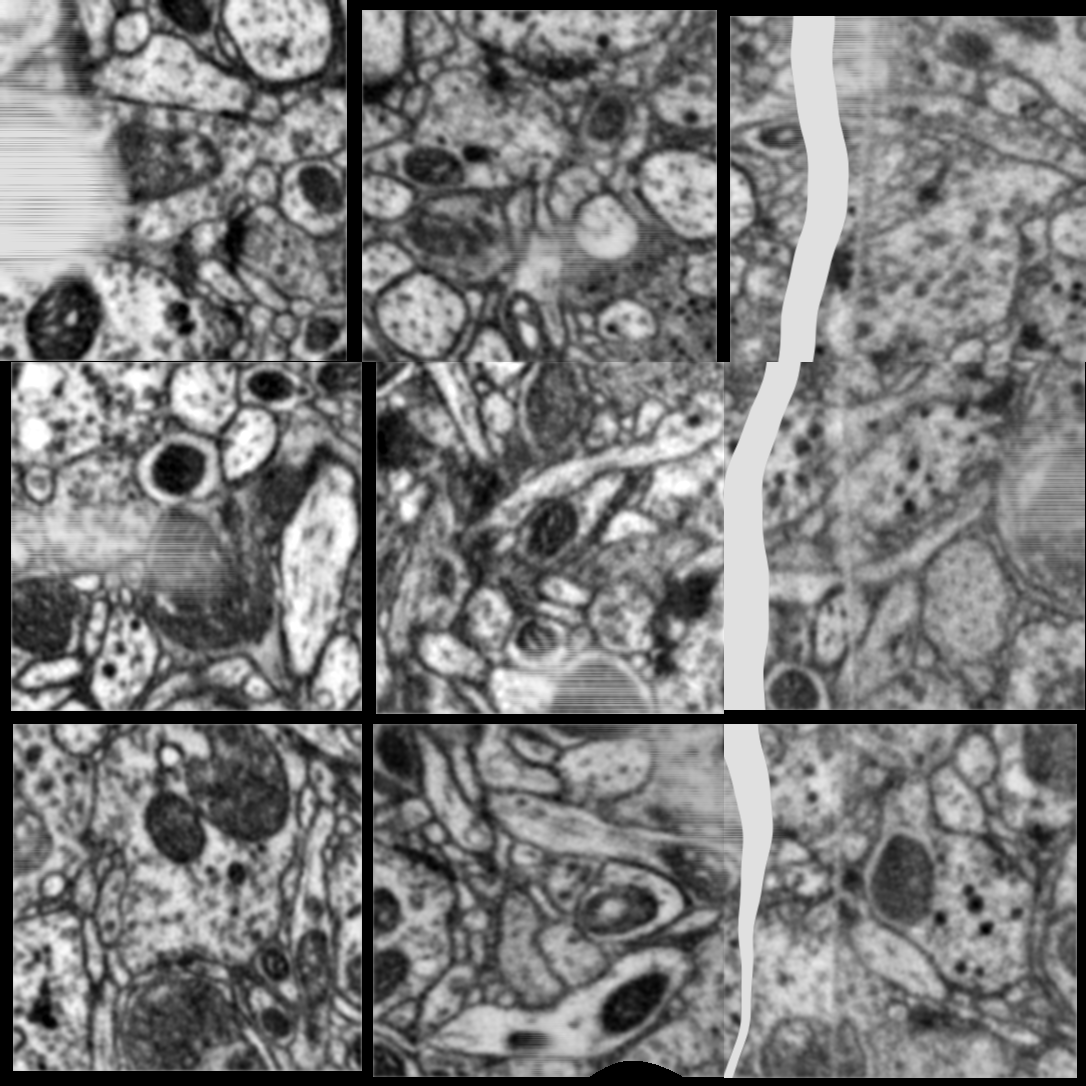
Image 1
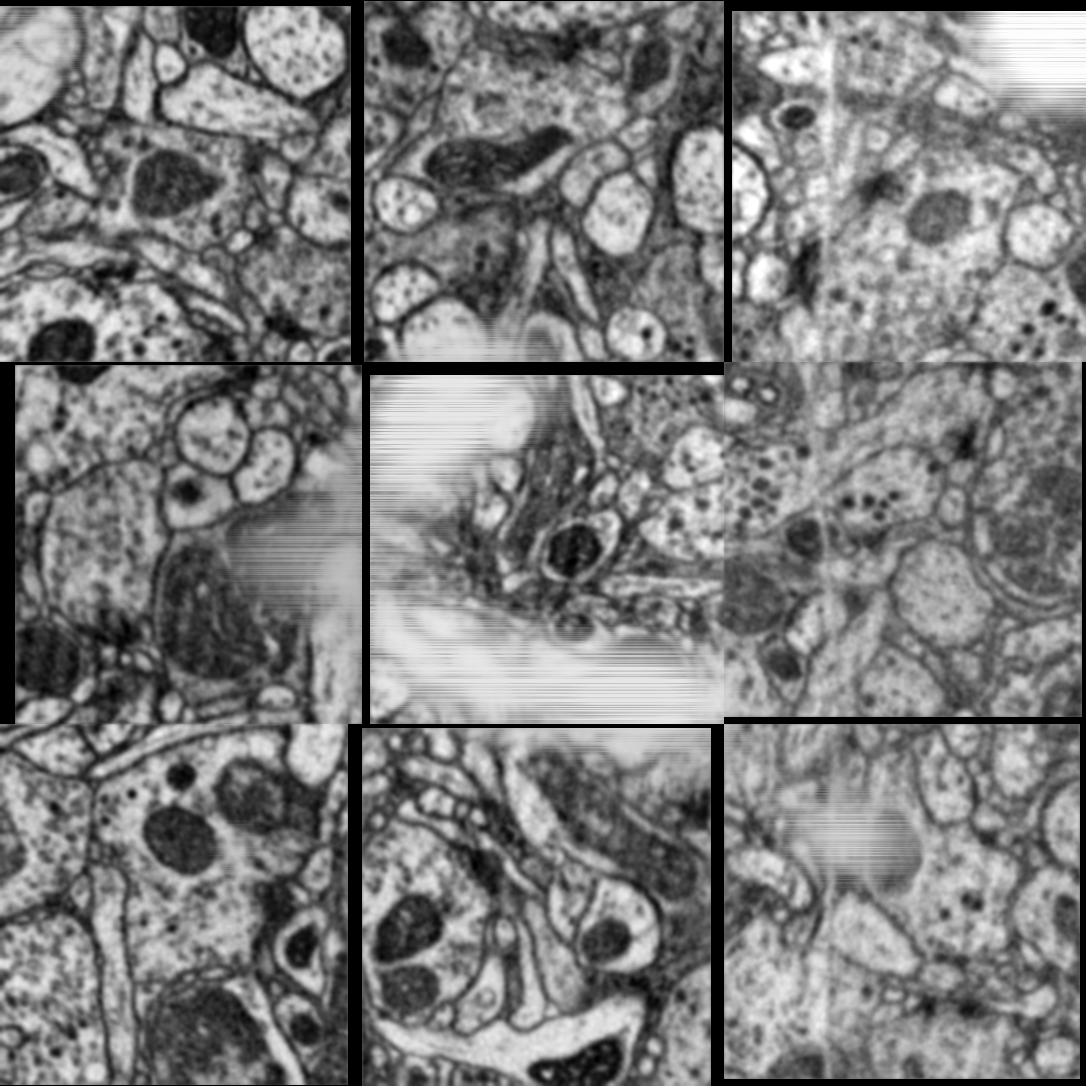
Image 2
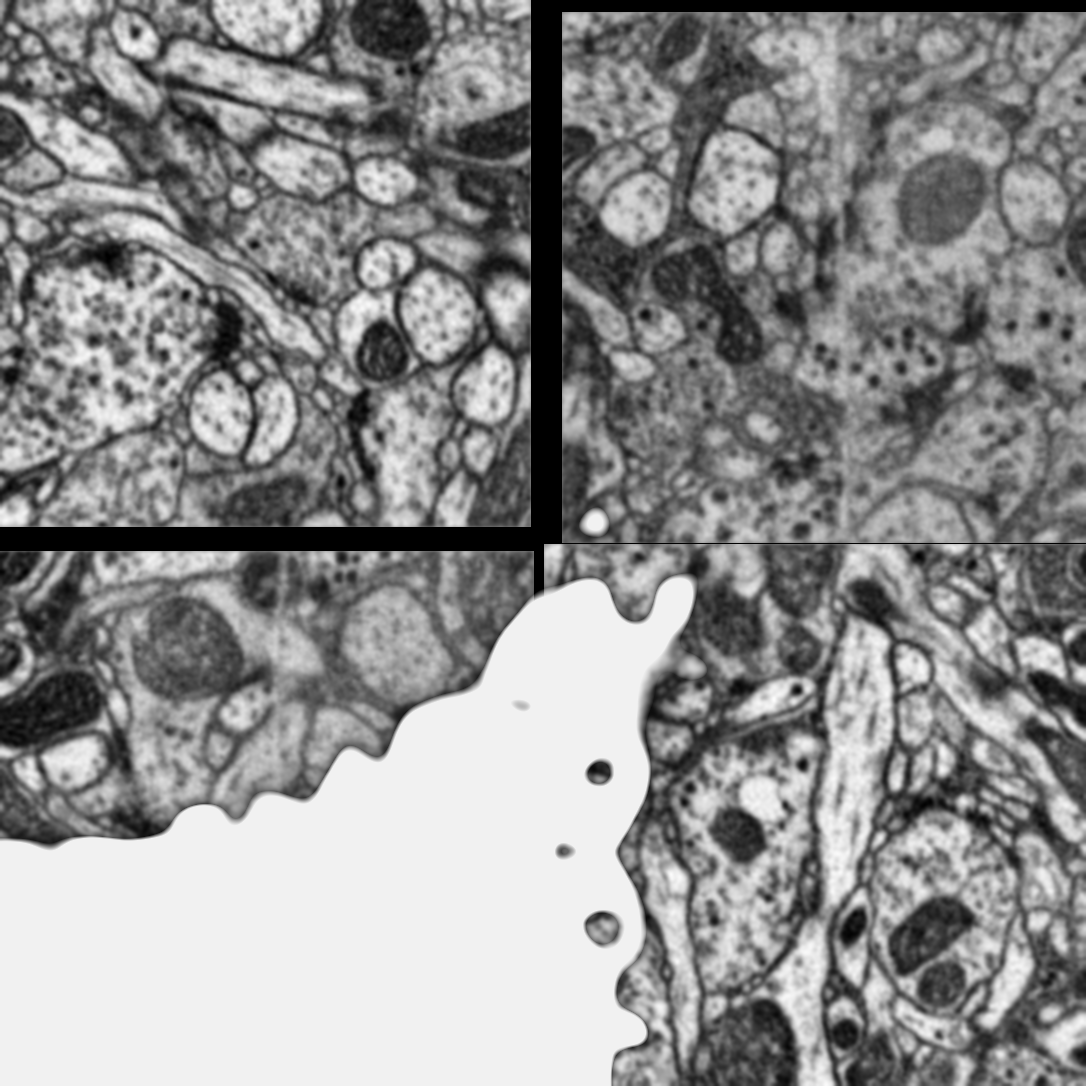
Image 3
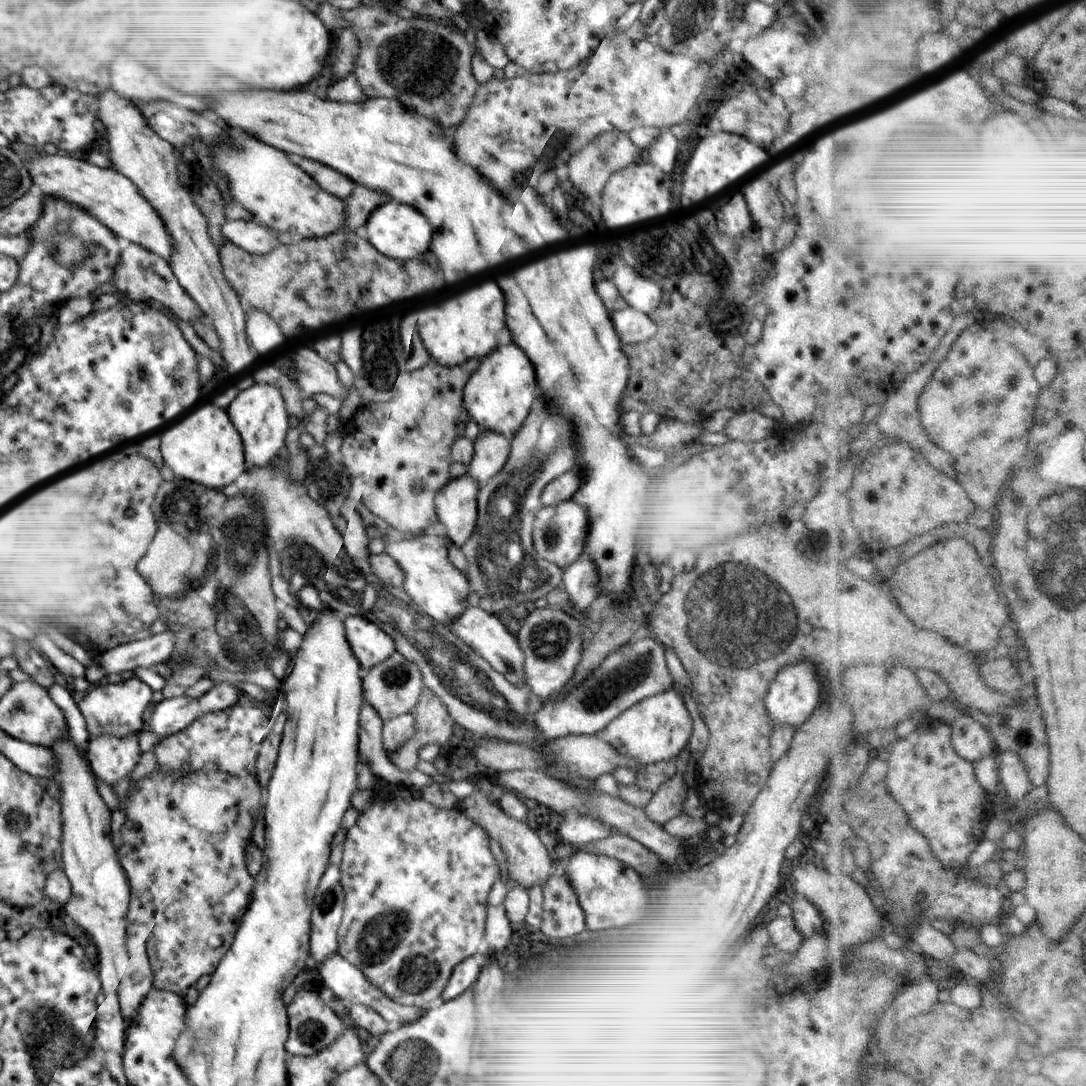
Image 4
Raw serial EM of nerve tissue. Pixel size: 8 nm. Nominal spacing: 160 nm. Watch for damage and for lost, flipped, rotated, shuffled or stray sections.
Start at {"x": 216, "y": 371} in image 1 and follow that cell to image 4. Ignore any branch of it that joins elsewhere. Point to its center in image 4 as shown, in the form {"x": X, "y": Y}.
{"x": 199, "y": 440}

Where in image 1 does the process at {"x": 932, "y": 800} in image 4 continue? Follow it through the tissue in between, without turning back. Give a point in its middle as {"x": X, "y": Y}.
{"x": 960, "y": 807}

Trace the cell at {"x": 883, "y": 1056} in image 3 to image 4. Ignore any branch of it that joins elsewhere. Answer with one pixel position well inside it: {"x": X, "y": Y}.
{"x": 310, "y": 1077}

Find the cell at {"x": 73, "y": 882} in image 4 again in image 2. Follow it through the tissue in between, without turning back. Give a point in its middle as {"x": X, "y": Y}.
{"x": 110, "y": 887}

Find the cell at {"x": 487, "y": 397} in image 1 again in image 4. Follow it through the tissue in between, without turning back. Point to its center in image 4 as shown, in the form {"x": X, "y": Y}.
{"x": 491, "y": 448}

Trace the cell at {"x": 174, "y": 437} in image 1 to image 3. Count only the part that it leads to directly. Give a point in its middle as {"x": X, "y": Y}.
{"x": 197, "y": 462}

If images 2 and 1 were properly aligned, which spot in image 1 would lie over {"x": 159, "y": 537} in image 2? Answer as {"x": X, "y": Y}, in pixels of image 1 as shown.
{"x": 155, "y": 506}

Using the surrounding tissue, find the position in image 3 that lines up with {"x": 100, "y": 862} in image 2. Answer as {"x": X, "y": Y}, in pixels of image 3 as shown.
{"x": 661, "y": 861}

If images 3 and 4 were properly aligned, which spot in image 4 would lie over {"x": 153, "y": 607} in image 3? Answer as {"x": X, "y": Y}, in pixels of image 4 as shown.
{"x": 706, "y": 577}

